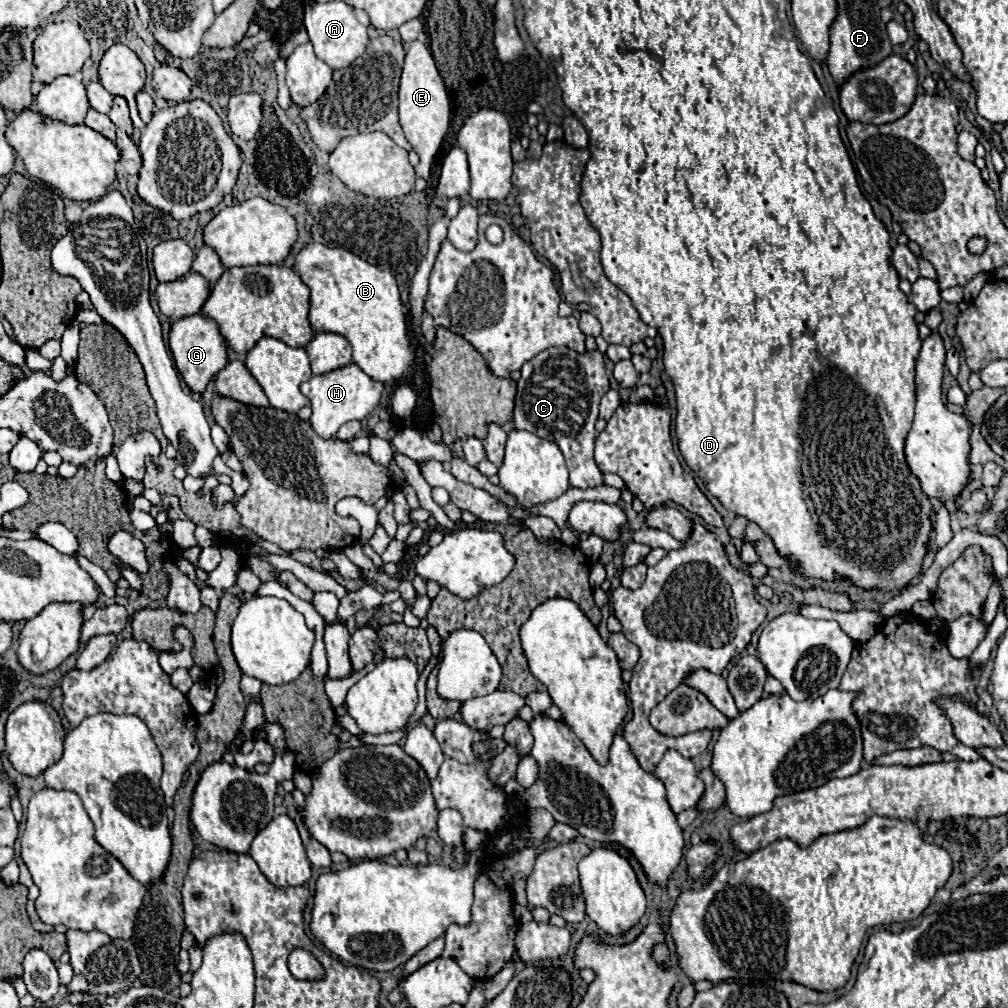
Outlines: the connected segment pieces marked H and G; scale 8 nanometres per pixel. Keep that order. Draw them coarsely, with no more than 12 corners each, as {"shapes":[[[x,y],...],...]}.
{"shapes":[[[356,363],[314,375],[300,389],[312,429],[332,439],[340,425],[376,409],[384,383]],[[178,319],[168,339],[192,393],[226,367],[212,319]]]}

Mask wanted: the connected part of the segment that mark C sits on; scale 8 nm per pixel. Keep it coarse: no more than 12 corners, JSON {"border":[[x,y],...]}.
{"border":[[548,347],[526,361],[516,429],[560,447],[572,487],[602,485],[600,351]]}

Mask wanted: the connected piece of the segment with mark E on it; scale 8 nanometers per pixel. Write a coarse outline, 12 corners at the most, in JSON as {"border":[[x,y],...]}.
{"border":[[408,43],[400,125],[427,180],[450,127],[430,47]]}

